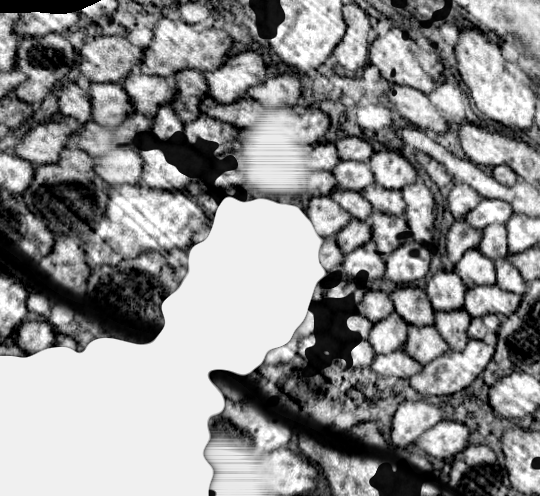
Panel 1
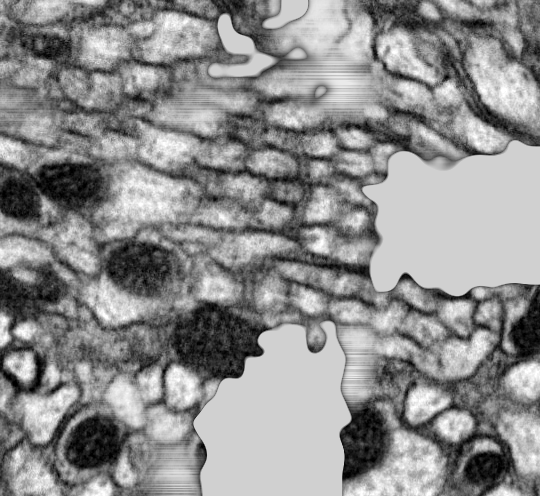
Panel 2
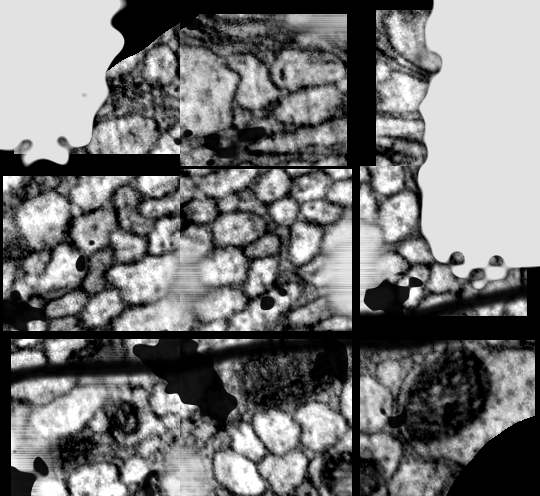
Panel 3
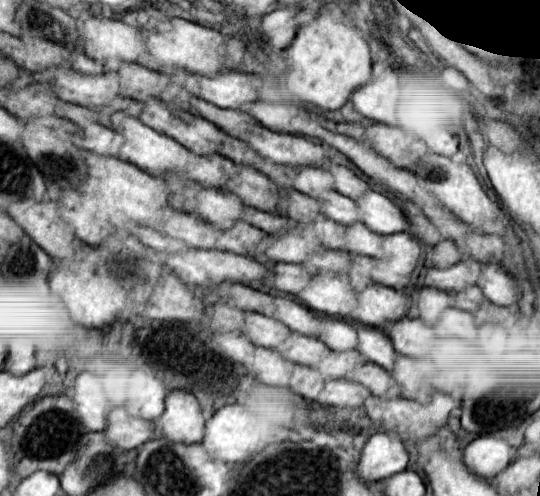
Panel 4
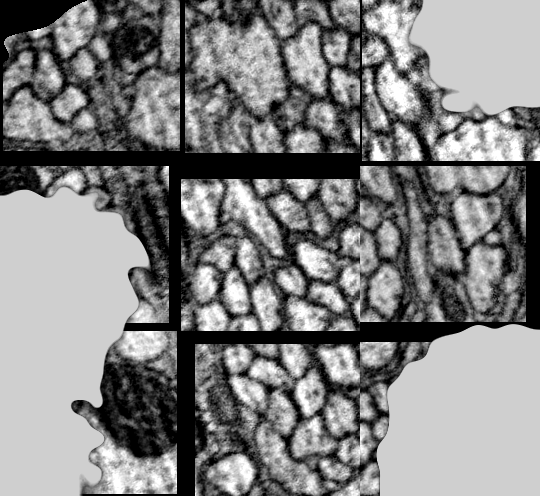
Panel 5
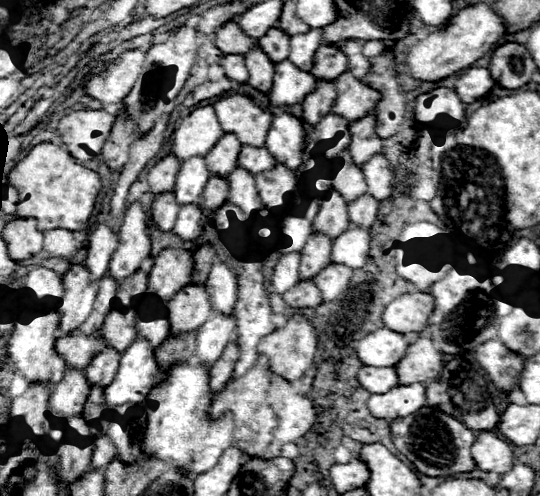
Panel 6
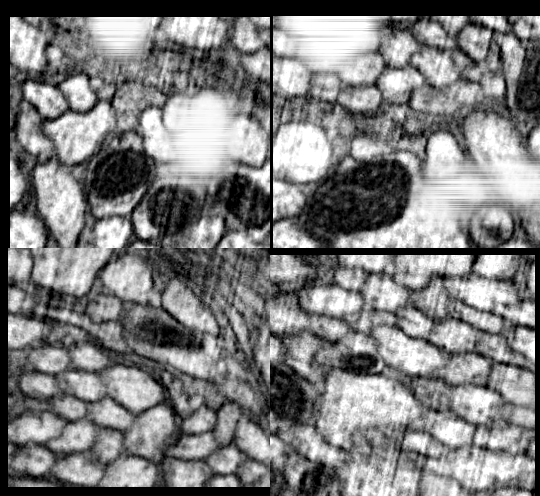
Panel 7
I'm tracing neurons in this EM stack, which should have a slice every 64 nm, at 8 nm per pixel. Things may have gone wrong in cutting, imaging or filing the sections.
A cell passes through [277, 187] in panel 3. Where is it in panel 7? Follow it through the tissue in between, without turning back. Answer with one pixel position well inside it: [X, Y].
[46, 359]

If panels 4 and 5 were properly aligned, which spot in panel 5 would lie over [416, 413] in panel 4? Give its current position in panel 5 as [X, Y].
[286, 471]

